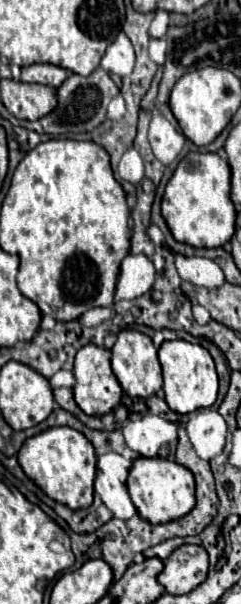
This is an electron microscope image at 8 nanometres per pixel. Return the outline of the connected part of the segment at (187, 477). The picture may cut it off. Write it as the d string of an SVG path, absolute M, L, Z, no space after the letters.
M161 457L135 459L131 465L131 471L129 471L127 489L129 489L131 501L137 507L139 515L153 525L181 519L195 507L195 477L193 477L193 473L183 465L179 465L175 461L161 459Z

